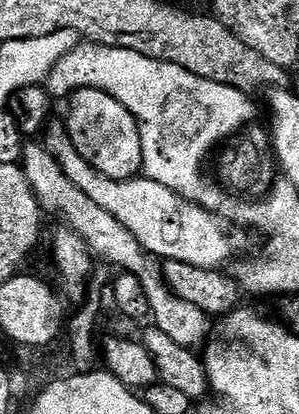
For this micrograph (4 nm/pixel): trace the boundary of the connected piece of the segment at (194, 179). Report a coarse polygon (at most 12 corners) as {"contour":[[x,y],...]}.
{"contour":[[79,43],[44,87],[104,90],[138,123],[142,172],[207,213],[202,171],[253,121],[247,93]]}

